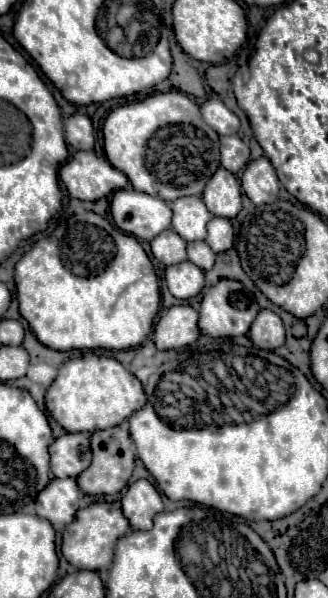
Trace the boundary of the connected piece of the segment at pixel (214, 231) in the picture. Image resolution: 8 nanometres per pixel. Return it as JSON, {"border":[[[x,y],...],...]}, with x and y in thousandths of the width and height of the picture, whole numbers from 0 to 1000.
{"border":[[[646,363],[640,376],[628,376],[628,383],[634,383],[628,406],[640,410],[640,416],[652,416],[652,423],[677,423],[707,413],[713,386],[707,386],[707,376],[695,366]]]}

